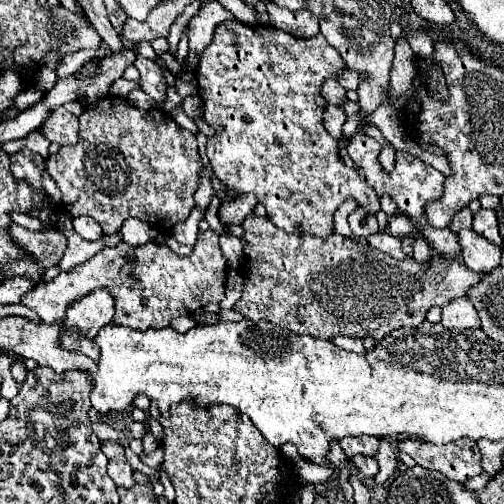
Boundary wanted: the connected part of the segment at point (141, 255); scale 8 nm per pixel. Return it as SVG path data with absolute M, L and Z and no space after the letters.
M209 229L199 231L189 257L179 257L167 245L157 241L141 247L131 247L121 241L115 247L99 251L75 269L61 271L51 281L39 281L21 297L21 303L35 311L43 321L55 321L65 317L69 303L81 299L97 287L107 287L115 297L113 323L141 331L163 329L179 315L189 315L205 303L219 303L225 297L225 277L225 257L221 257L219 235Z

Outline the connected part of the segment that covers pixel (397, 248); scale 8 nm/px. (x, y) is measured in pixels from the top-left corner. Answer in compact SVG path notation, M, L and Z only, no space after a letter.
M375 233L373 237L369 237L369 245L387 253L387 255L391 255L393 259L407 259L407 255L401 249L401 239L391 235L391 233L383 233L383 235Z

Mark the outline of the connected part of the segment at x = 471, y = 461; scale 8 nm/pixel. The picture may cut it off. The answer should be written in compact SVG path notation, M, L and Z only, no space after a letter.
M407 437L401 441L401 451L409 451L417 465L435 469L461 483L483 473L481 451L477 443L469 439L459 439L449 445L433 445L419 437Z

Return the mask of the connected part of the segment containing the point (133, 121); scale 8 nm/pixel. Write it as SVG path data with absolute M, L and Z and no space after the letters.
M103 97L95 103L95 109L85 109L81 113L79 141L71 147L61 147L51 155L47 159L47 169L63 193L63 207L73 217L89 215L105 233L117 231L129 217L137 217L151 225L163 225L167 221L167 231L171 231L177 223L185 221L195 207L193 193L199 187L201 157L197 153L195 135L181 129L171 115L157 107L139 111L121 97Z

